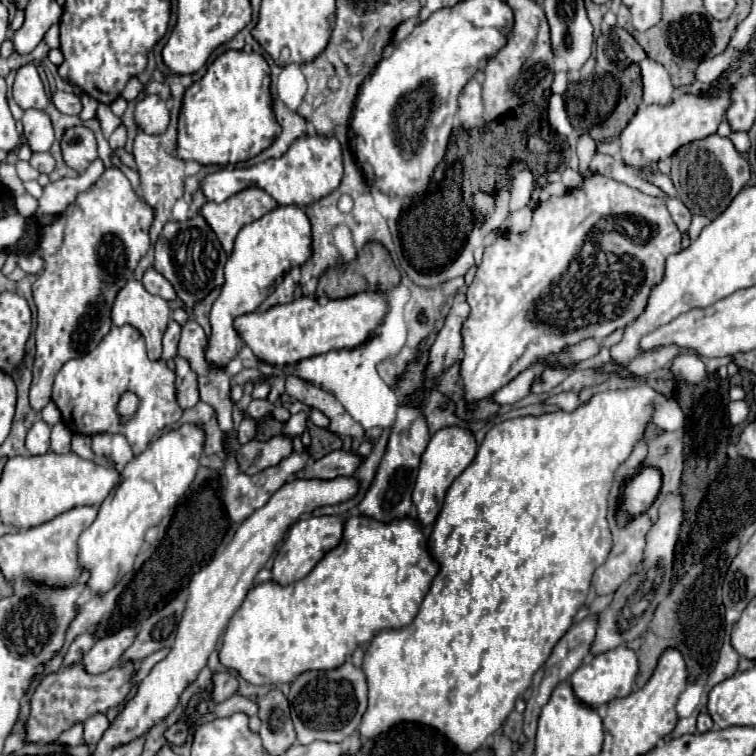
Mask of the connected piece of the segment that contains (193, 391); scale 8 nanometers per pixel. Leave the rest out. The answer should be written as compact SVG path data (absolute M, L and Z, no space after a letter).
M175 357L177 363L177 379L175 379L175 387L177 387L177 403L181 409L189 409L195 407L199 403L199 387L197 387L197 375L191 371L189 363L181 357Z

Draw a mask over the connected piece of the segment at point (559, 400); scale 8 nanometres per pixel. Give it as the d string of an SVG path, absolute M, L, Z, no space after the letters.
M561 393L561 395L555 395L549 399L549 403L555 403L559 407L563 407L565 411L575 411L577 407L581 407L581 399L579 395L575 393Z

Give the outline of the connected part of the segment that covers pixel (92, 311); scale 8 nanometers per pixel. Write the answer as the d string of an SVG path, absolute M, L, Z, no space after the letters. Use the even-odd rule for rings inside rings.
M107 167L93 187L77 195L77 201L45 227L41 237L41 257L45 261L45 269L33 283L33 299L37 305L37 355L29 393L33 411L39 413L51 401L51 387L57 371L69 359L83 357L93 351L111 331L109 311L113 307L113 299L117 297L117 291L121 291L121 287L133 277L139 259L149 251L149 229L153 219L153 207L149 207L149 203L133 191L129 179L117 167Z

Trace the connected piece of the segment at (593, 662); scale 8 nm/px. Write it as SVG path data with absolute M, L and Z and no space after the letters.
M625 645L615 647L603 655L591 657L589 661L585 661L573 675L571 675L571 687L573 693L577 695L577 699L581 699L581 703L585 703L585 707L601 707L607 705L613 699L619 697L627 697L633 691L633 683L637 677L637 655L627 649Z

